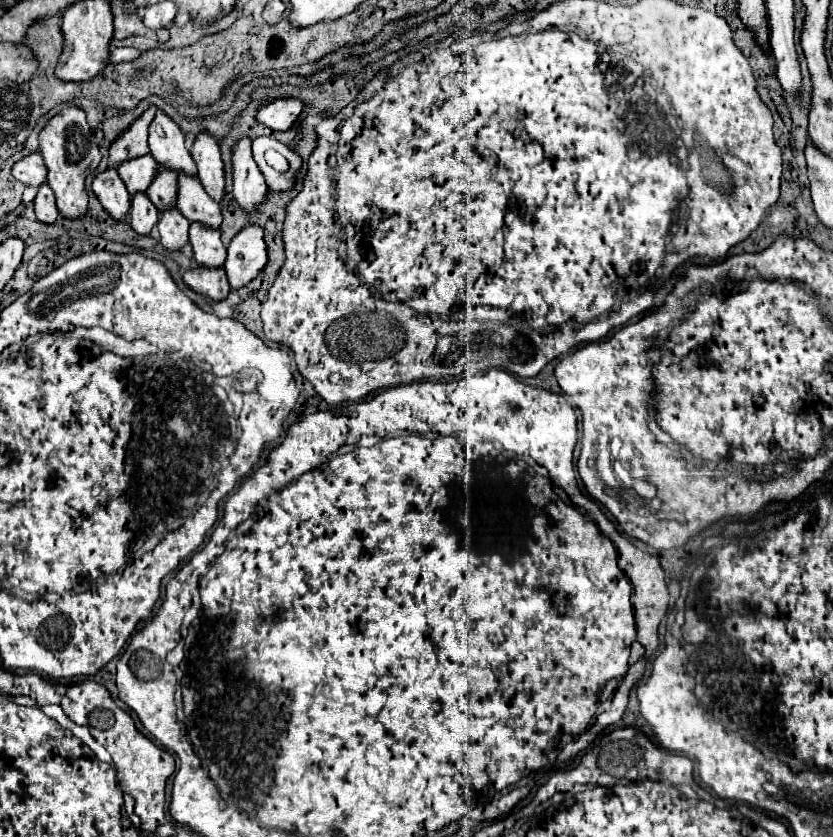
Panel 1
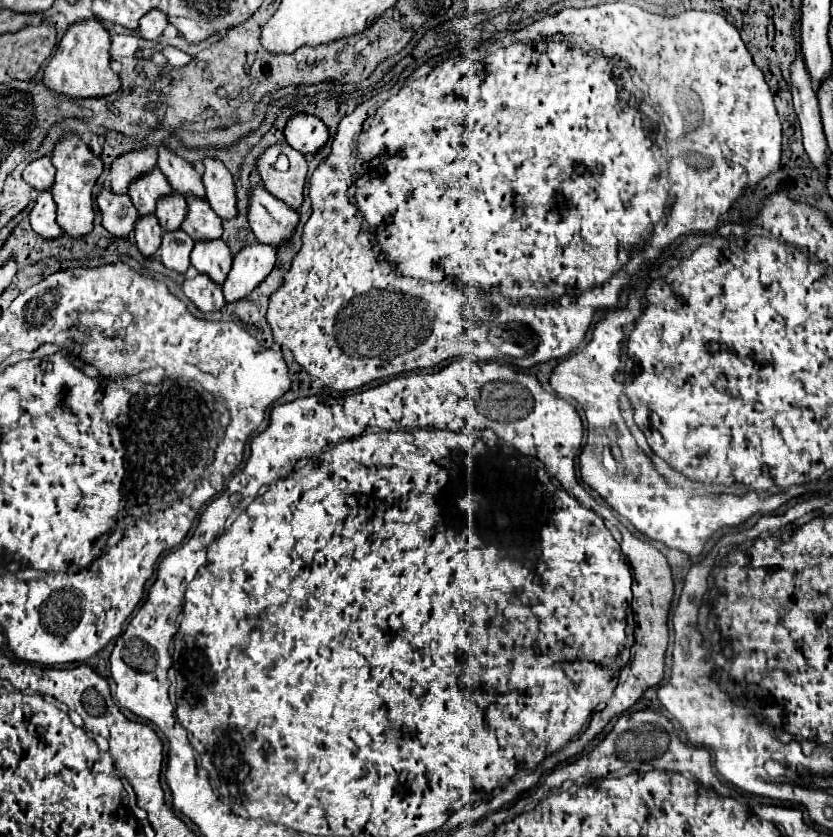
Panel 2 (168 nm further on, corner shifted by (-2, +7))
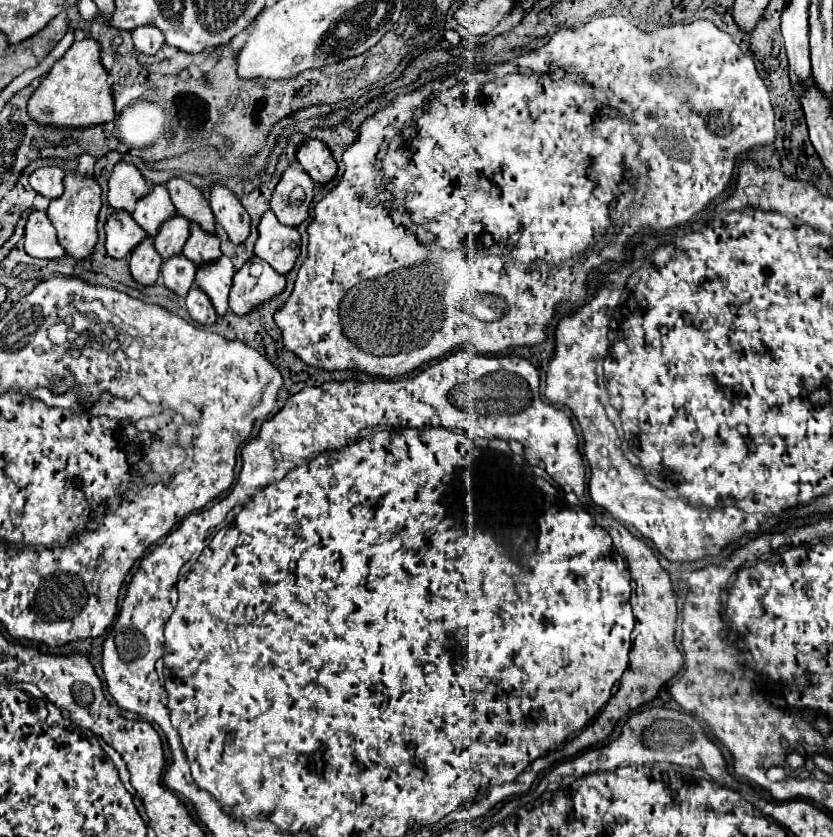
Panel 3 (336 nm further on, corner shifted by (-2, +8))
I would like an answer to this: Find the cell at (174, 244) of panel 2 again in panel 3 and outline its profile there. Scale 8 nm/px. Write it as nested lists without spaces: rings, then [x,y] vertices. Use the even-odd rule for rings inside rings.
[[[179,253],[179,257],[169,257],[167,261],[163,261],[161,273],[165,287],[175,291],[177,295],[185,295],[193,287],[195,265],[191,265],[191,261],[183,257],[183,253]]]

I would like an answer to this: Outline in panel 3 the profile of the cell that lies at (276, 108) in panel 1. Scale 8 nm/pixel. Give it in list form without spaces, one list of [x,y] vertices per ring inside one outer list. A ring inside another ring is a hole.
[[[313,137],[303,141],[297,147],[295,157],[301,163],[301,167],[311,175],[311,179],[317,183],[327,183],[337,173],[337,163],[333,161],[327,143],[323,143],[321,139]]]

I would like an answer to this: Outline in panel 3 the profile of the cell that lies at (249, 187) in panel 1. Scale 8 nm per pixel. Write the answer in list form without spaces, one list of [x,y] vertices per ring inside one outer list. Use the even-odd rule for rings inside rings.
[[[269,209],[263,213],[259,223],[259,239],[255,243],[255,255],[267,261],[277,273],[285,275],[299,255],[301,237],[295,227],[279,223],[275,213]]]

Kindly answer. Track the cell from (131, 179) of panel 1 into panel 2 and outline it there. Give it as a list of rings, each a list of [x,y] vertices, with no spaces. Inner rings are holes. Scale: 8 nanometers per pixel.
[[[155,168],[147,178],[139,178],[139,182],[133,182],[131,186],[131,202],[137,208],[139,216],[147,216],[155,212],[155,204],[159,198],[169,196],[173,190],[167,186],[167,178],[163,178],[161,170]]]

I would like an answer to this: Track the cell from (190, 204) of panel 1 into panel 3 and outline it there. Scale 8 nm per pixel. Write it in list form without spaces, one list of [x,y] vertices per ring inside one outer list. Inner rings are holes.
[[[189,225],[189,231],[191,231],[191,235],[189,235],[189,239],[183,247],[185,257],[189,257],[195,265],[203,265],[203,263],[219,259],[221,241],[219,241],[217,235],[203,233],[199,229],[199,225]]]

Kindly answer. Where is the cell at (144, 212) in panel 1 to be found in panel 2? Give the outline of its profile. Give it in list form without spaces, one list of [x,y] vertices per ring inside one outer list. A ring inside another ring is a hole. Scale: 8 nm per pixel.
[[[153,214],[151,218],[139,218],[139,222],[135,224],[135,244],[145,258],[155,256],[161,238],[163,238],[163,228],[159,226],[159,222],[155,222]]]

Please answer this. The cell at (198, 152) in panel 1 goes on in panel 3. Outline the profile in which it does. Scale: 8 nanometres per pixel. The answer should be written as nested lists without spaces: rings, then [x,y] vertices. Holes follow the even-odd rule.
[[[213,183],[209,187],[209,203],[217,223],[223,225],[233,243],[243,243],[249,237],[251,219],[243,209],[239,197],[225,185]]]

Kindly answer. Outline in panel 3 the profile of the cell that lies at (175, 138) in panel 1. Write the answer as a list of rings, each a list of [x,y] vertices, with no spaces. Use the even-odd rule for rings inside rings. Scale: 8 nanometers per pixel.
[[[171,177],[167,181],[167,189],[179,215],[199,223],[205,231],[215,233],[215,217],[211,213],[209,201],[203,197],[203,193],[197,187],[193,187],[189,181],[181,177]]]

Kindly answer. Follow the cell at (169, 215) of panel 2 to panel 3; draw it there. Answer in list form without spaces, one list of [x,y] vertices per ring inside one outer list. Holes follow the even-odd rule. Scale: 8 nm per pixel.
[[[175,213],[175,217],[171,217],[171,221],[165,221],[159,233],[155,235],[155,249],[163,259],[167,259],[171,255],[181,253],[187,237],[189,237],[189,221],[183,221],[183,217]]]

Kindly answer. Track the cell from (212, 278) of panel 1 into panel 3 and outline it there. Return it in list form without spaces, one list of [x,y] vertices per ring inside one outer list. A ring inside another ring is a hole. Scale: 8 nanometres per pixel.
[[[191,287],[189,293],[187,293],[187,311],[191,315],[191,319],[195,319],[197,323],[203,323],[203,325],[211,325],[217,321],[217,313],[215,313],[215,307],[211,305],[207,293],[199,291],[197,287]]]

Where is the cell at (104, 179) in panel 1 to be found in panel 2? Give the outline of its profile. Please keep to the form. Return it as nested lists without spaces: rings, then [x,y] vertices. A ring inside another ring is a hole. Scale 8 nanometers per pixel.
[[[103,188],[97,196],[97,206],[101,210],[101,224],[113,238],[129,238],[135,230],[135,222],[139,218],[135,206],[131,206],[129,196],[111,194],[109,188]]]

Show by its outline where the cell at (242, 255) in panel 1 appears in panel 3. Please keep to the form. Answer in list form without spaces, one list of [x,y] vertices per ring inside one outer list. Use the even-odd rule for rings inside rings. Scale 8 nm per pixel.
[[[255,255],[233,277],[233,287],[229,293],[229,309],[237,315],[245,315],[263,301],[279,295],[283,289],[285,289],[285,277],[275,273],[271,265],[267,265]],[[251,263],[261,265],[259,275],[251,275]]]

